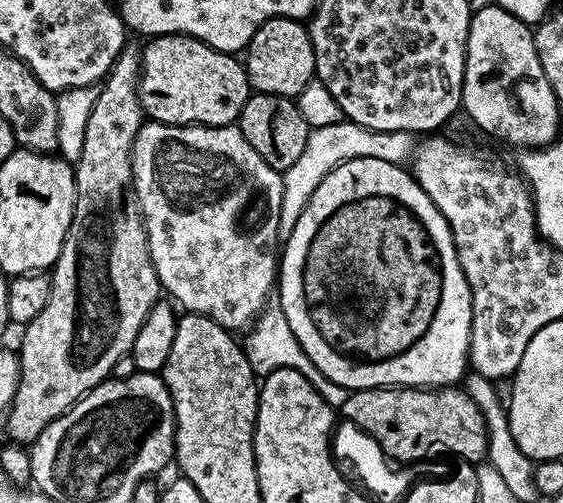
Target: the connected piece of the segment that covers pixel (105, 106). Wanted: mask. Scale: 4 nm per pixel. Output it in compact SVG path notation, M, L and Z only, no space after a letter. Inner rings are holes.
M124 47L115 60L114 68L102 81L93 114L89 114L89 122L85 126L81 158L73 164L75 216L71 219L59 261L50 273L49 302L45 302L45 310L41 310L41 314L22 329L23 345L17 348L19 378L25 378L27 372L29 378L45 376L47 382L51 380L51 412L58 416L70 410L90 388L96 388L111 376L115 363L130 353L133 338L137 338L137 330L141 330L141 322L145 322L151 307L161 300L161 285L149 254L147 232L139 214L139 202L131 187L131 151L139 128L145 123L137 87L140 63L140 49Z

